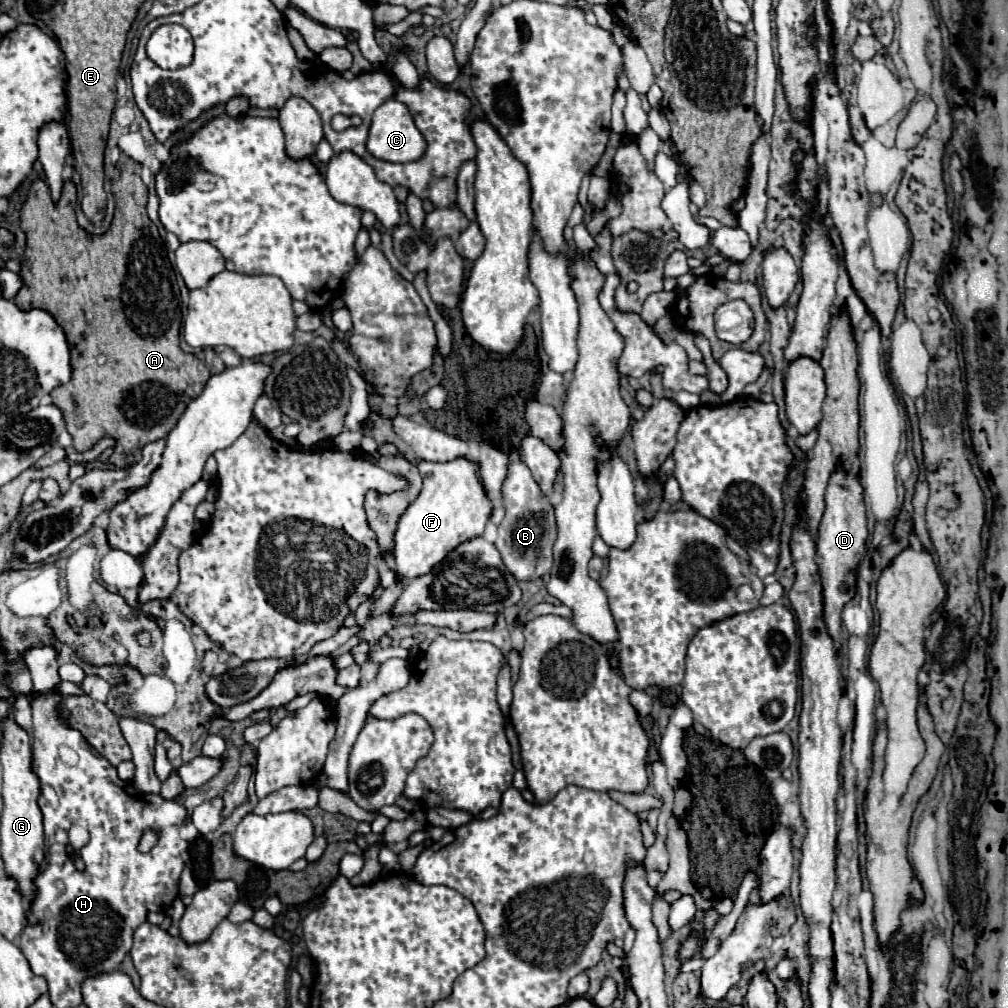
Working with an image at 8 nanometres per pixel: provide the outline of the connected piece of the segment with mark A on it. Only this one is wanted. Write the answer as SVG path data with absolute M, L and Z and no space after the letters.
M116 169L112 195L116 199L116 211L110 229L104 235L88 235L76 223L74 183L64 183L62 197L54 205L46 181L34 179L20 209L20 227L26 233L26 255L20 267L22 289L16 295L16 305L20 309L40 307L52 313L72 345L72 379L56 387L50 395L54 405L64 413L66 429L74 439L76 451L90 449L102 437L114 437L116 447L110 461L122 469L142 459L140 451L144 445L168 435L186 411L186 405L202 393L208 377L222 372L225 365L211 348L198 355L180 349L180 289L164 241L156 227L152 231L152 221L146 215L148 191L140 181L140 173L122 173Z

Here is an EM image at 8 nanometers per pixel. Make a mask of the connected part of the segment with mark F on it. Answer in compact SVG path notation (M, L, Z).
M452 459L450 463L418 461L424 487L416 501L400 517L394 535L394 573L400 579L412 579L428 573L436 563L440 563L448 551L456 549L460 543L484 533L488 517L494 509L482 479L478 477L480 465L470 459Z

